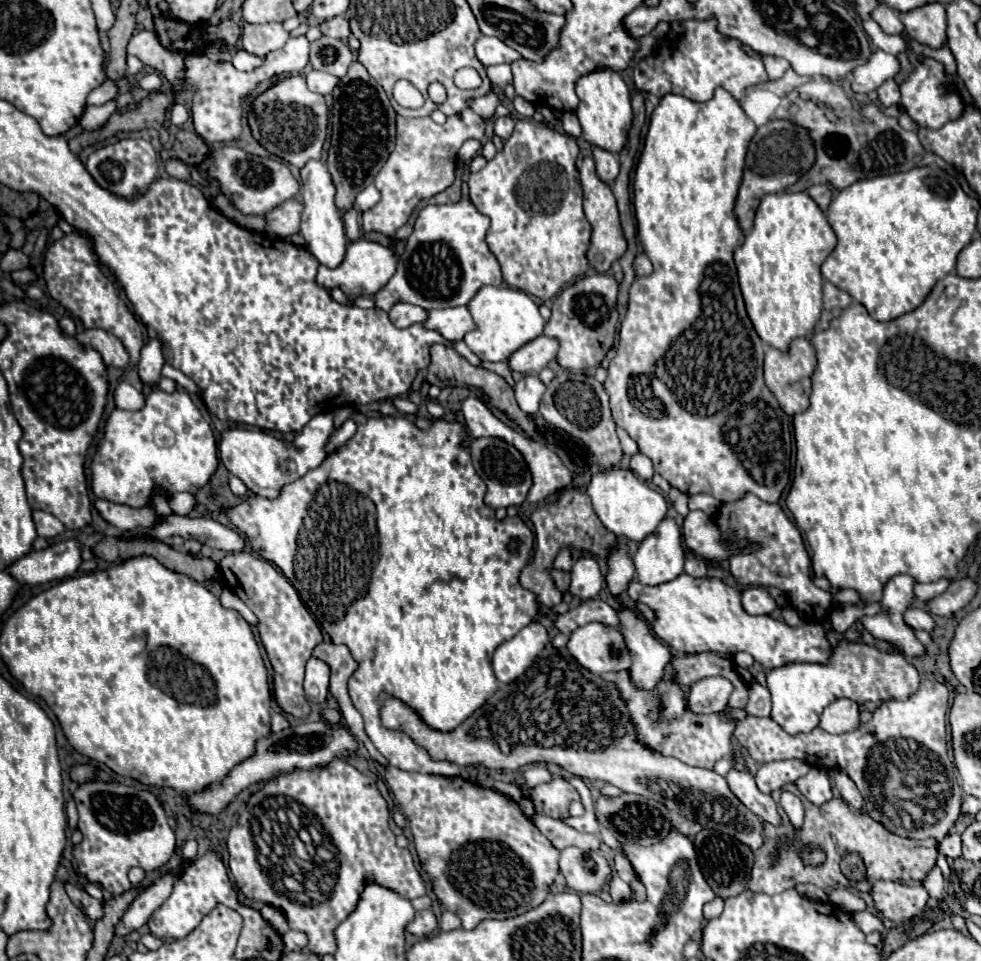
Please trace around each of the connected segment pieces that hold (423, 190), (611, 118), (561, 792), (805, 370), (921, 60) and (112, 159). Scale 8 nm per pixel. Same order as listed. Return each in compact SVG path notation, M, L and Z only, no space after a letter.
M470 109L450 115L444 125L434 123L430 117L406 119L398 115L396 147L374 179L374 187L380 191L382 199L368 213L362 213L364 231L380 231L392 237L408 221L418 201L448 189L454 183L458 149L468 139L478 139L478 141L484 139L484 119L472 113Z
M594 69L576 81L576 95L580 99L576 115L582 125L582 135L588 143L618 153L628 139L628 129L632 125L630 91L622 75L614 69Z
M554 777L550 783L542 783L532 791L524 789L524 795L532 799L536 811L554 819L568 815L570 801L580 799L578 791L564 777Z
M796 337L790 343L788 351L780 351L776 347L766 349L766 359L764 359L764 379L766 387L774 393L778 405L786 415L796 415L808 409L808 395L810 395L810 377L816 367L816 355L806 337Z
M910 45L906 49L906 55L912 63L912 73L904 79L900 85L900 109L918 125L924 129L940 129L944 123L958 119L964 113L964 101L962 97L950 89L950 79L944 71L944 65L932 57L916 53Z
M124 139L114 145L106 145L102 149L96 149L90 153L86 161L86 169L92 175L92 179L106 191L124 197L124 199L136 199L148 191L152 181L156 179L158 163L156 163L156 151L150 141L146 139Z

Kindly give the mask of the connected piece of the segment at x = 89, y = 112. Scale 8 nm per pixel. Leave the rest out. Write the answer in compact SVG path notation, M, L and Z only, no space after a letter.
M108 101L106 105L100 105L100 107L88 105L88 107L84 109L84 115L82 115L82 119L80 119L80 125L82 125L84 129L98 129L98 127L102 127L102 125L108 121L108 117L110 117L114 111L116 111L116 101Z

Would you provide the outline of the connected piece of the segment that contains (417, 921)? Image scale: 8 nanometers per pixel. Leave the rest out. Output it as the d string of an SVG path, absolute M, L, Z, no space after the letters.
M422 909L422 911L416 911L416 917L406 925L406 931L416 935L416 937L424 937L424 935L430 935L436 931L436 917L430 909Z

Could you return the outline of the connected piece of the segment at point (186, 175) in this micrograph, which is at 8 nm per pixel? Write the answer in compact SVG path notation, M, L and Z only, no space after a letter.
M170 159L166 161L166 173L174 179L180 179L180 181L190 181L190 171L188 167L182 163L182 161L176 161L176 159Z

